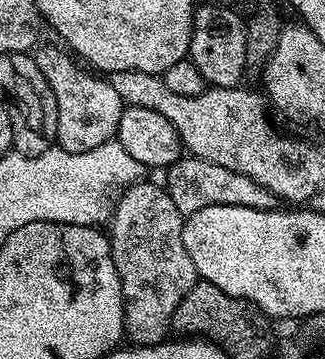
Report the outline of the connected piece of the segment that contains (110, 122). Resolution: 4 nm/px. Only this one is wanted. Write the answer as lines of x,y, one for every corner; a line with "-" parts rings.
37,46
34,51
36,67
42,73
42,77
46,77
48,87
54,93
54,101
58,109
55,142
58,144
59,150
70,153
86,153
90,149
98,149
98,145
113,142
120,124
120,114
123,113
126,104
123,99
118,97
118,89
114,89
107,78
85,69
63,46
60,47

